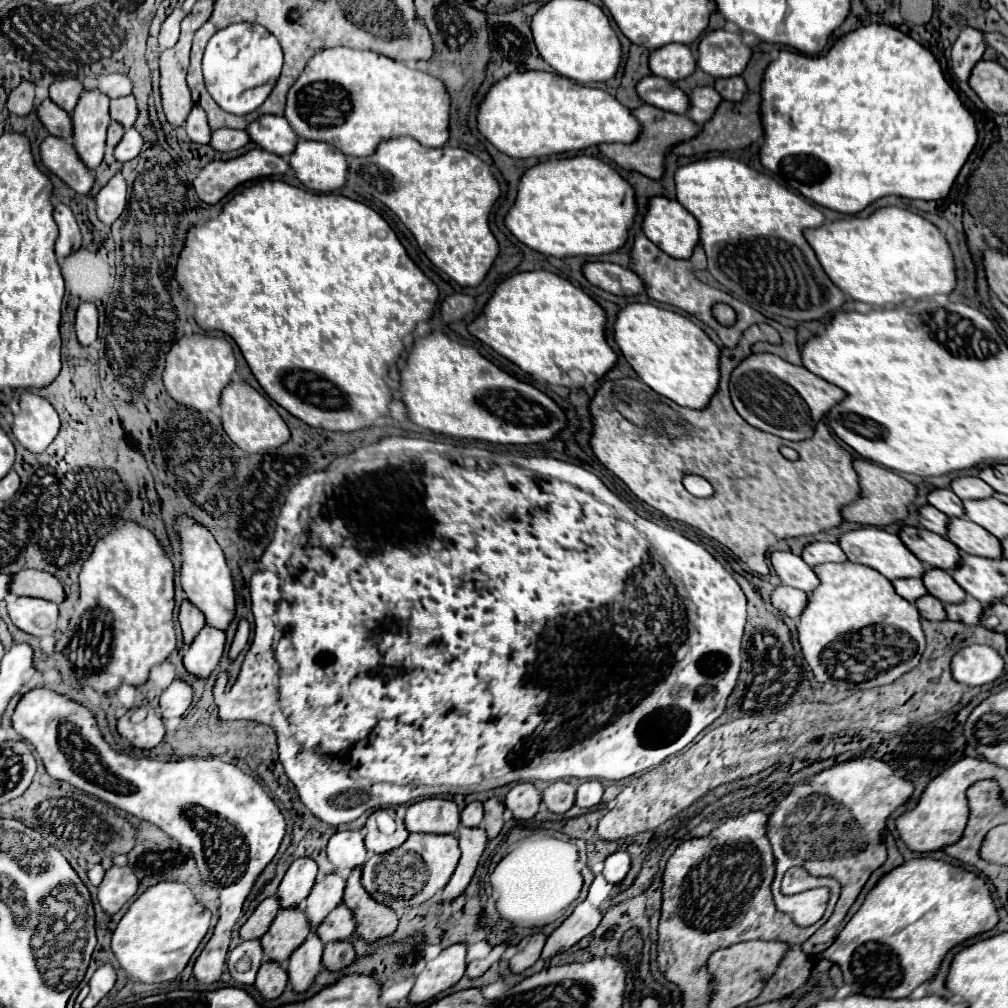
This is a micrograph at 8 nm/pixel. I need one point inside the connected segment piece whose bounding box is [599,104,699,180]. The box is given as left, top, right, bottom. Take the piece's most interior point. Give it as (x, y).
(660, 129)

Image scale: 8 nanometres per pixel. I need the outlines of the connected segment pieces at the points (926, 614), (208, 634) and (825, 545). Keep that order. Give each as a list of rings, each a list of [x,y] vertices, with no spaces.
[[[929,594],[927,596],[921,596],[915,602],[915,606],[917,606],[921,618],[925,618],[925,620],[945,620],[947,618],[945,616],[945,610],[943,610],[943,604],[937,598],[929,596]]]
[[[205,624],[199,636],[195,636],[193,644],[189,644],[189,648],[185,650],[183,658],[185,668],[199,678],[207,678],[215,670],[223,654],[223,646],[225,646],[225,632]]]
[[[811,542],[801,552],[803,562],[817,566],[823,562],[845,562],[845,556],[837,544],[831,542]]]

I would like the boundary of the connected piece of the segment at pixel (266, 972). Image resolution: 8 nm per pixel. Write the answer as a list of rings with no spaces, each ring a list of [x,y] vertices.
[[[265,960],[257,972],[257,980],[255,980],[255,988],[263,994],[263,998],[273,1000],[277,996],[281,996],[281,992],[287,986],[287,970],[281,964],[271,964],[271,960]]]

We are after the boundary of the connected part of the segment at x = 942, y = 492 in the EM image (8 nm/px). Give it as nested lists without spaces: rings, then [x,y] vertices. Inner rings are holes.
[[[933,488],[927,494],[927,500],[931,506],[935,506],[937,510],[941,510],[943,514],[947,514],[949,518],[953,516],[963,516],[963,504],[961,500],[951,492],[951,488]]]

